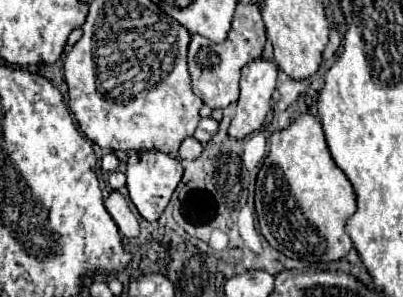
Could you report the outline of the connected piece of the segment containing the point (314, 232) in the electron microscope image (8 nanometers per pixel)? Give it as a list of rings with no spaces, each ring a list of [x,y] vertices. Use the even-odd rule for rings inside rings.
[[[312,114],[298,116],[286,130],[270,136],[270,152],[256,180],[256,212],[262,236],[288,258],[326,264],[350,252],[346,220],[356,212],[356,194],[332,160],[322,124]]]

